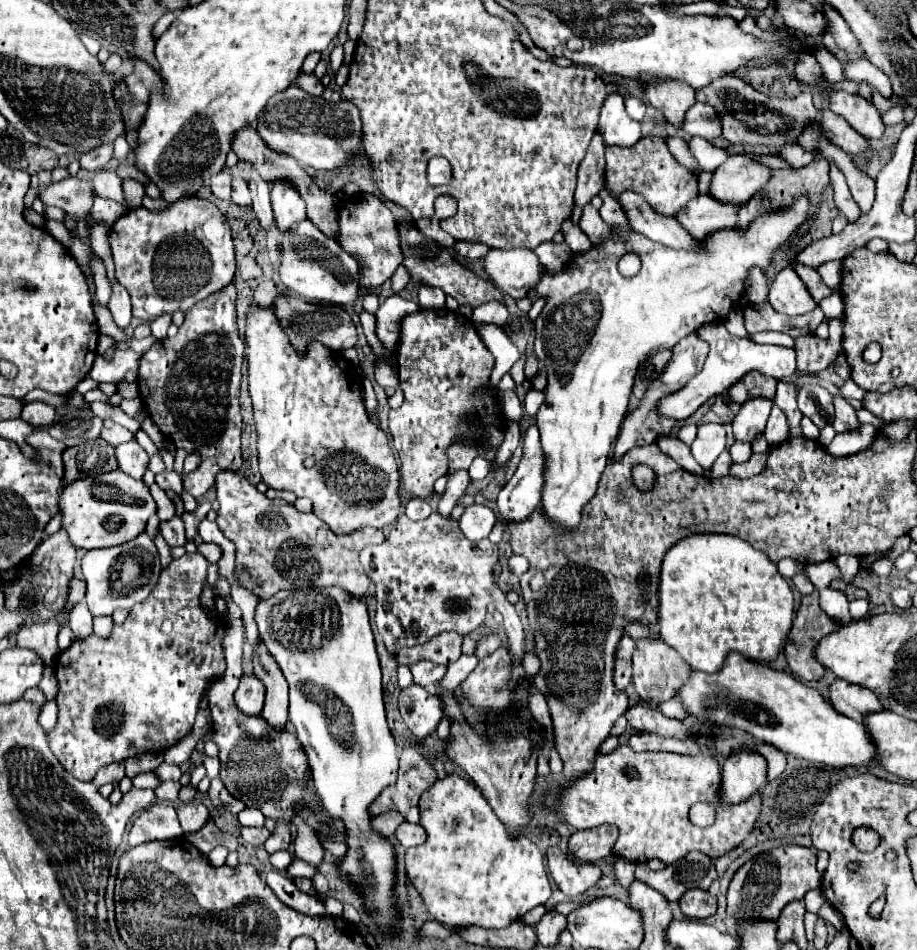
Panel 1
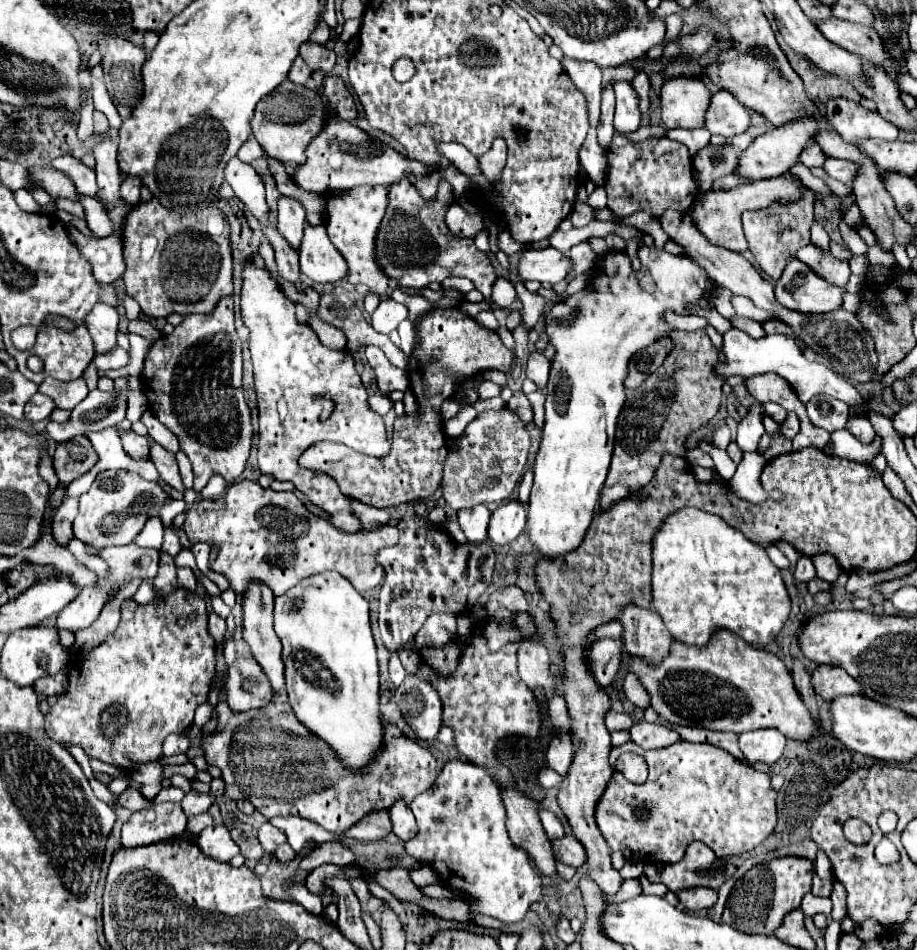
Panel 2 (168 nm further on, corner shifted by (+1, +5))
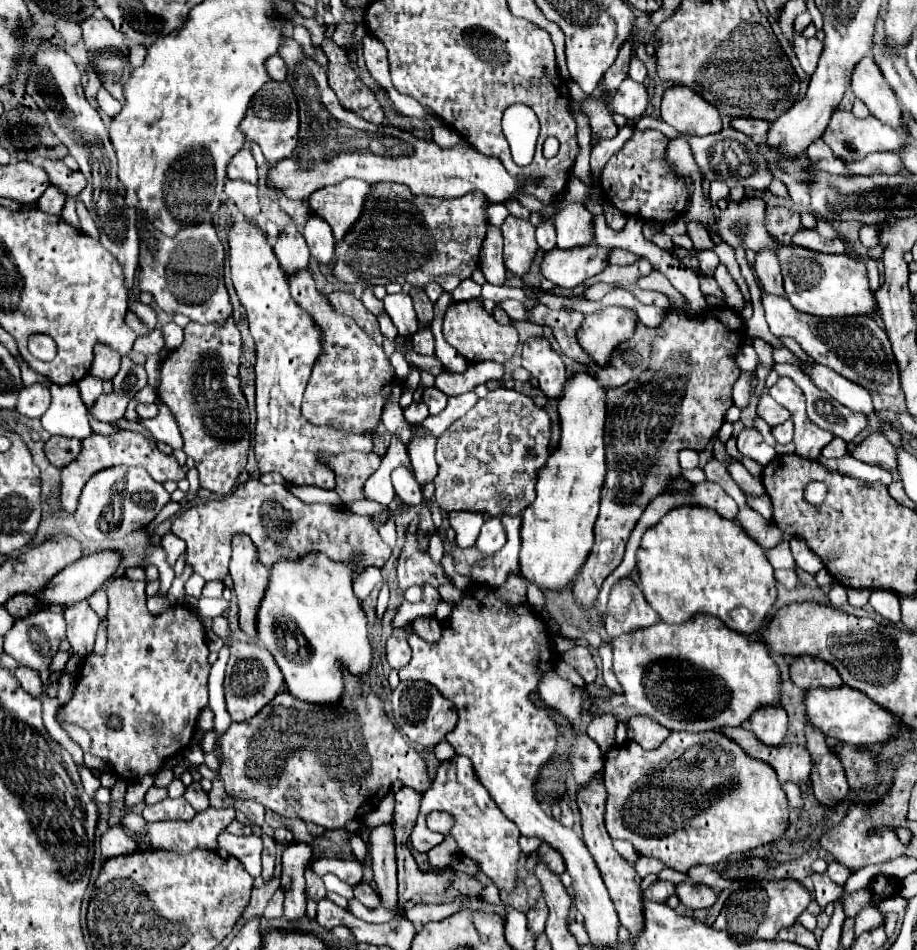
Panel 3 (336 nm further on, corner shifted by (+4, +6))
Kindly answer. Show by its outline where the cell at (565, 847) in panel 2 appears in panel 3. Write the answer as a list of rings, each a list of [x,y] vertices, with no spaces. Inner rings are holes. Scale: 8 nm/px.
[[[541,844],[533,854],[527,856],[525,868],[527,868],[527,872],[533,872],[539,864],[547,866],[553,874],[563,874],[565,872],[563,858],[557,854],[557,850],[551,850],[551,846],[547,846],[547,844]]]

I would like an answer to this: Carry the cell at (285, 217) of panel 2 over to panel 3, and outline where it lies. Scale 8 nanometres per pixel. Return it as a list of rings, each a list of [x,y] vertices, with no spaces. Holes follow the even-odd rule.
[[[293,222],[279,234],[275,254],[287,274],[295,274],[299,270],[309,268],[309,248],[305,244],[303,234],[299,234],[299,228]]]

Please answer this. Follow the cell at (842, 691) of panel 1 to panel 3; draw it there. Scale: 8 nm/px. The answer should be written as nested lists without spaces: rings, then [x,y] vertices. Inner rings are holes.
[[[797,656],[789,664],[789,676],[795,686],[799,688],[811,688],[811,686],[841,686],[843,680],[839,672],[829,664],[819,658],[807,658],[807,656]]]

